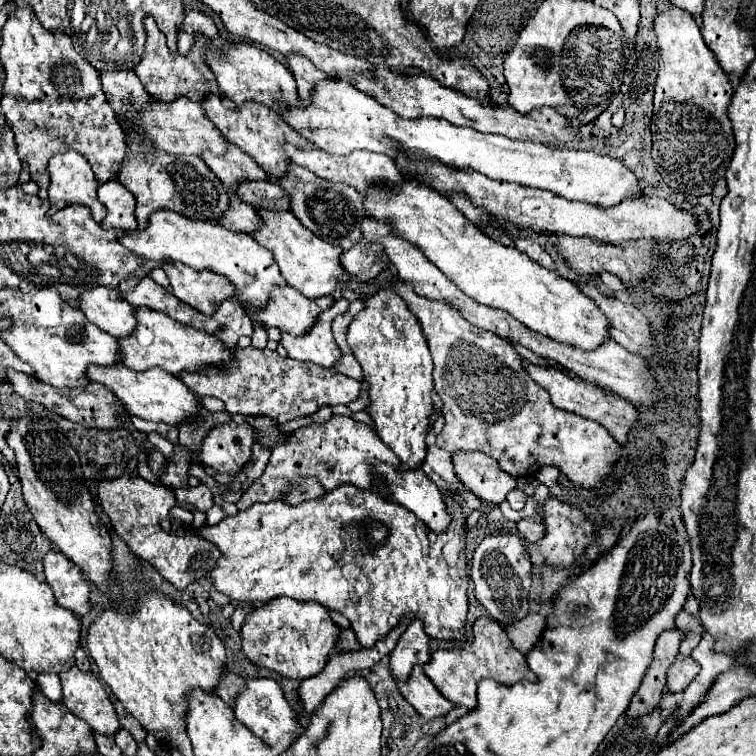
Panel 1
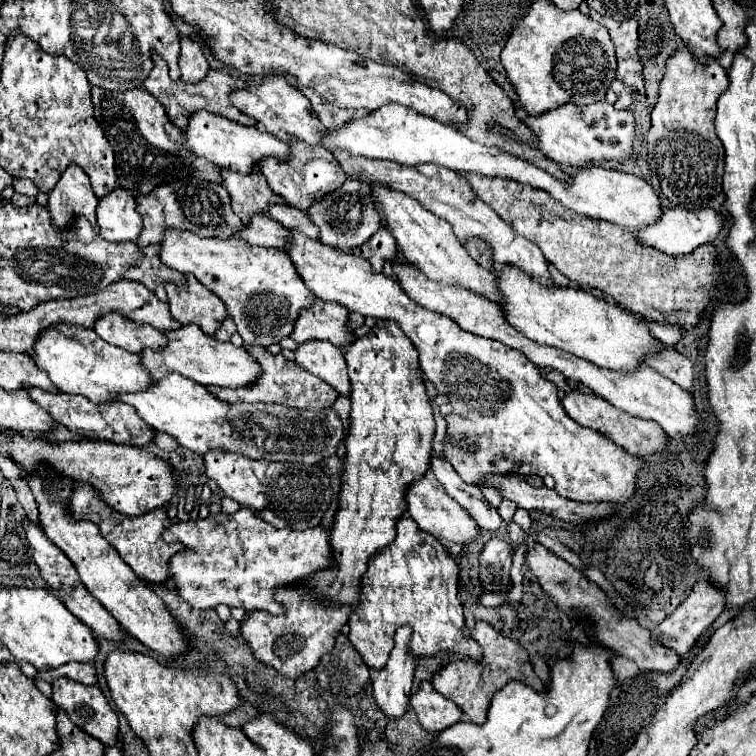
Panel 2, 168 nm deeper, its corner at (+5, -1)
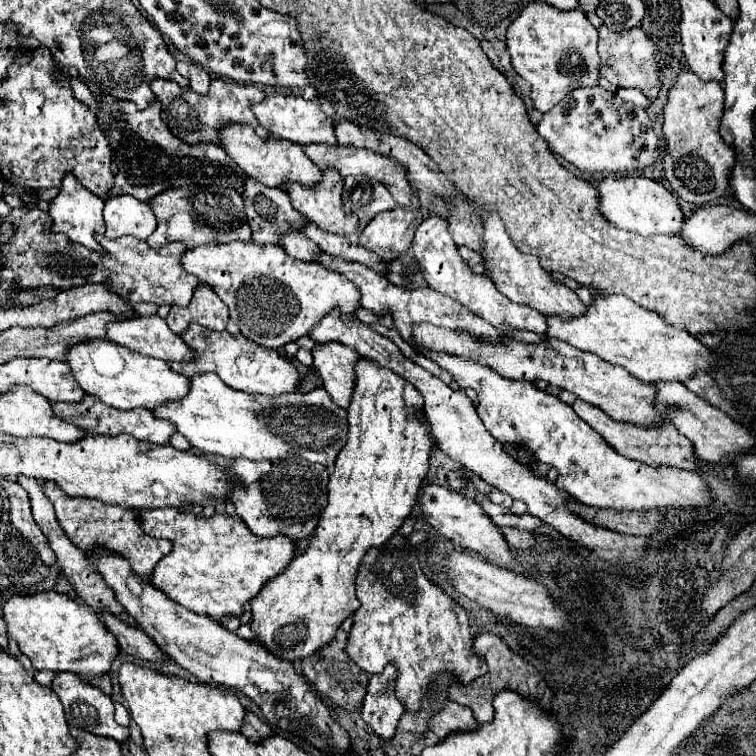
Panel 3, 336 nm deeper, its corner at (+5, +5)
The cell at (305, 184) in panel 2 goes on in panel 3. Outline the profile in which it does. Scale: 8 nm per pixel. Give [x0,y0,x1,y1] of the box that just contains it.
[285,169,357,237]

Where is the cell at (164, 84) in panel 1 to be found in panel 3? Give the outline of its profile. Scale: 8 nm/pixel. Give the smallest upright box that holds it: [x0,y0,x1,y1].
[151,77,269,143]

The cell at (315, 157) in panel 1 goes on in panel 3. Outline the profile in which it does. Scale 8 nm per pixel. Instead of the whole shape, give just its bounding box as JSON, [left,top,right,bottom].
[411,215,547,335]

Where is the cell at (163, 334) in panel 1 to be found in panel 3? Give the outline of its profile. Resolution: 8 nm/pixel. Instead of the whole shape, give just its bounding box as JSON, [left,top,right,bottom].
[169,323,299,395]

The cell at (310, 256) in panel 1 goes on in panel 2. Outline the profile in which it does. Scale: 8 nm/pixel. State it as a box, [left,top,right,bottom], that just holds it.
[287,233,645,503]

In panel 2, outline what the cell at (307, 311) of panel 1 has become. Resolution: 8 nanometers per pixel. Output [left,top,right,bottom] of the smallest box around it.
[291,299,353,347]

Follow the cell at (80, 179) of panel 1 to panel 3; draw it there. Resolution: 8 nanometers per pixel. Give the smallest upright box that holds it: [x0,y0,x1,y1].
[49,173,105,251]

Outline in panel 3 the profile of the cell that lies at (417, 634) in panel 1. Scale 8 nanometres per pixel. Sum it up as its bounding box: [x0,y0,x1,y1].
[361,665,405,739]

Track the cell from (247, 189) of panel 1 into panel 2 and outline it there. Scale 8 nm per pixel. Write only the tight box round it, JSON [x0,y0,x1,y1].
[267,205,319,239]

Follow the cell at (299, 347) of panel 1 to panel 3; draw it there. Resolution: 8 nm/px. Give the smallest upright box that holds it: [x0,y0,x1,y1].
[311,341,359,409]

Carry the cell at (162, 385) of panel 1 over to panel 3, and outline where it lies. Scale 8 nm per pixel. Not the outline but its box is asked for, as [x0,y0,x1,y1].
[151,373,347,467]

